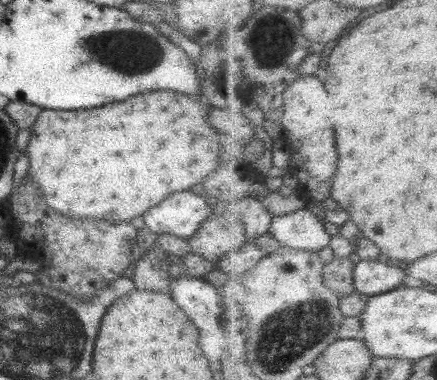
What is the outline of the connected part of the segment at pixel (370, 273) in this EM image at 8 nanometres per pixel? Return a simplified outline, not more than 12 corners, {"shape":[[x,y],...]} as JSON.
{"shape":[[386,259],[356,260],[355,288],[383,294],[408,284]]}

